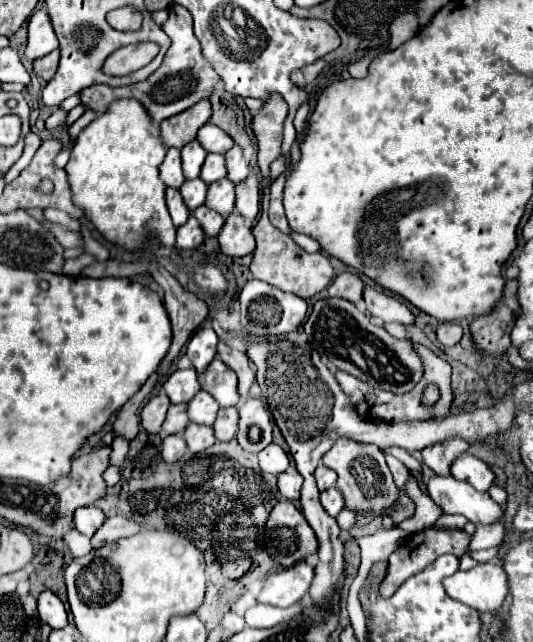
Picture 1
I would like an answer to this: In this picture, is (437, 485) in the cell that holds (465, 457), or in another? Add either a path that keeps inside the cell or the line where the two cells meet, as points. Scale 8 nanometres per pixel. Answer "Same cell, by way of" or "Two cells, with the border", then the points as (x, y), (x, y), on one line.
Two cells, with the border (449, 475), (452, 475), (454, 478), (457, 478), (458, 480), (469, 482), (476, 490), (487, 492)

